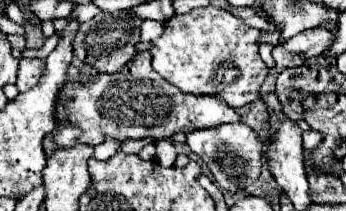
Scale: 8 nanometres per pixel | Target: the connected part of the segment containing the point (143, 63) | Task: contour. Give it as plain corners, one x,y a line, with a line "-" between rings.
138,52
138,54
136,54
120,72
116,72
116,74
96,74
96,76
86,76
86,74
84,74
84,76
80,76
78,80
68,80
68,78
66,78
64,86
62,86
60,92
58,92
58,100
62,100
62,102
58,102
58,104
54,106
54,116
56,116
56,128
54,128
54,132
60,128
60,122
66,122
66,124
70,124
70,126
82,130
82,134
80,134
80,138
78,138
82,144
92,144
92,146
102,144
102,142
106,142
106,140
118,140
118,142
122,142
122,140
128,140
128,138
132,138
132,140
152,138
154,142
160,142
160,140
166,140
166,138
174,136
176,132
192,132
192,130
202,130
202,128
214,128
214,126
220,126
220,124
228,124
228,122
238,122
238,120
240,120
240,116
238,116
228,104
224,104
224,100
220,100
220,96
194,96
194,94
184,94
184,92
180,92
176,86
172,86
170,82
166,82
158,72
152,70
152,56
150,56
150,52

